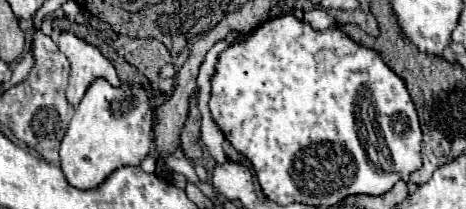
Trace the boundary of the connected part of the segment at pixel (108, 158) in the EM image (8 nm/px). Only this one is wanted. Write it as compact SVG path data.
M102 78L90 84L74 112L74 118L70 120L60 146L62 172L74 188L92 190L114 170L140 164L146 158L154 138L152 108L148 100L150 98L142 86L122 84L120 88L114 88Z

